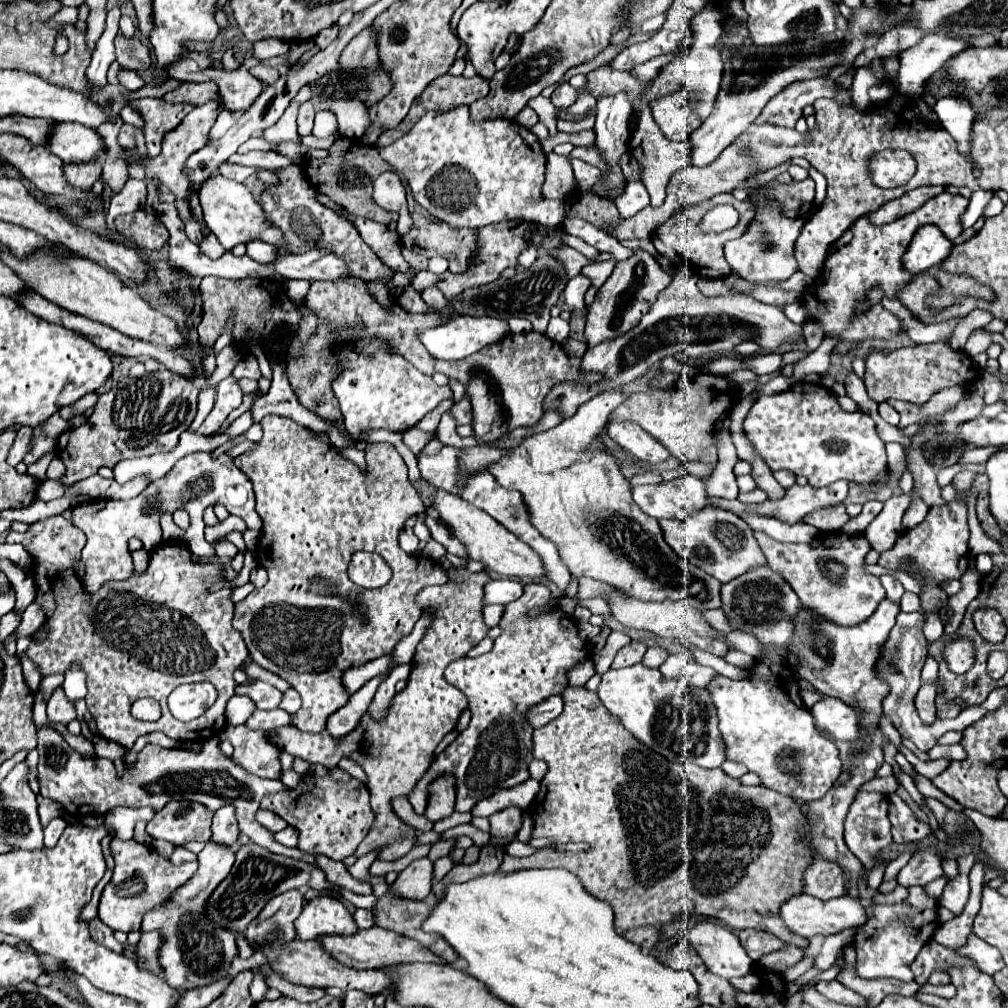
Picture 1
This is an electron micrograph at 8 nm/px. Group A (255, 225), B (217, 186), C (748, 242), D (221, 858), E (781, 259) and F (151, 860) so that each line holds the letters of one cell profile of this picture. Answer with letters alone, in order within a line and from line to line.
A B
C E
D
F

